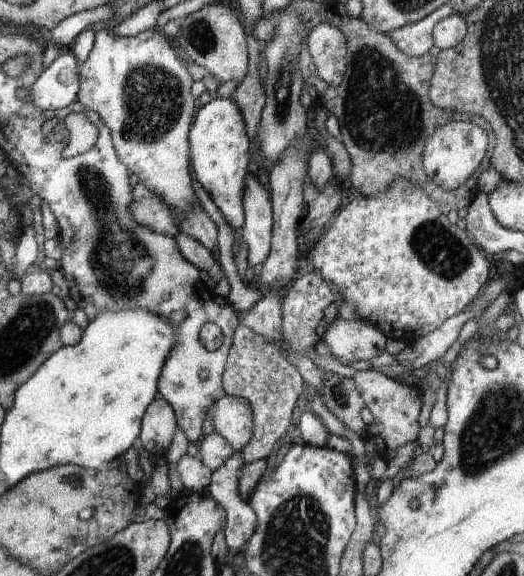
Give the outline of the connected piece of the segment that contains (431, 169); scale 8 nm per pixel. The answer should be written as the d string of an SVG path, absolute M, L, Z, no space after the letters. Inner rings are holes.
M447 121L437 127L431 136L428 136L425 152L422 154L425 174L440 189L455 190L463 186L464 182L477 170L485 156L487 146L487 133L483 128L479 128L475 122Z

